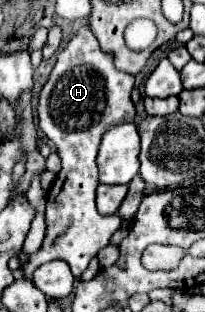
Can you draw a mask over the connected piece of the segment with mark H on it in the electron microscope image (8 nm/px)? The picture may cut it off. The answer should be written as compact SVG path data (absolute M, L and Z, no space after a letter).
M83 25L59 53L49 81L41 89L37 117L43 135L55 143L63 167L57 173L57 181L53 181L49 189L49 203L45 209L47 237L41 249L33 255L27 255L23 251L19 253L25 279L31 279L33 271L41 263L49 263L55 259L67 261L73 275L81 277L89 261L99 253L99 249L109 245L111 235L119 229L121 219L117 213L101 215L97 211L95 189L99 185L99 175L95 159L103 133L115 125L133 121L133 83L135 77L115 69L111 57L99 49L99 41L87 25Z

